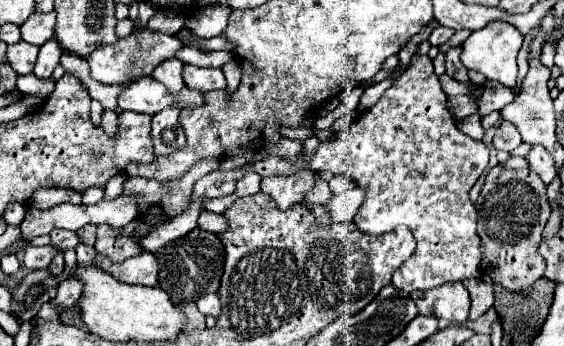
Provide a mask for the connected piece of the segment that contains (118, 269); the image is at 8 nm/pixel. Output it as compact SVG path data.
M142 251L140 255L136 255L132 259L126 259L124 263L110 263L108 259L104 259L104 255L96 255L94 265L104 269L106 273L114 275L122 283L154 287L156 281L158 281L156 257L148 251Z

